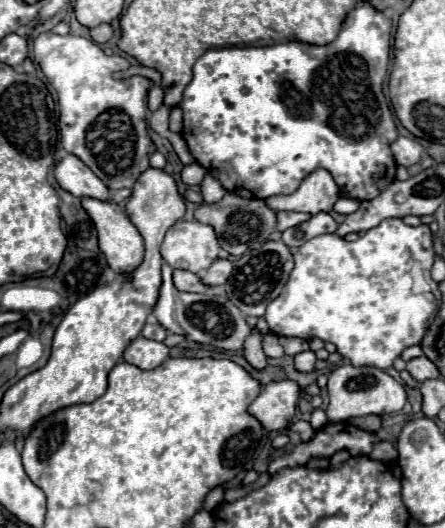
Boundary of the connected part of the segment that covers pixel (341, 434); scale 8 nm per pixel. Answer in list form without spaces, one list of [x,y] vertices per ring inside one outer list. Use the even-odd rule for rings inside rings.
[[[328,423],[318,429],[310,441],[296,445],[290,455],[282,453],[274,461],[270,461],[268,475],[272,477],[282,469],[302,467],[316,457],[330,459],[338,451],[348,451],[352,457],[366,457],[378,441],[380,437],[372,431],[364,431],[348,423]]]

